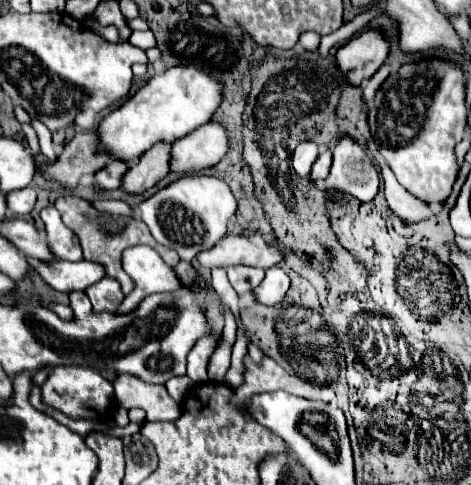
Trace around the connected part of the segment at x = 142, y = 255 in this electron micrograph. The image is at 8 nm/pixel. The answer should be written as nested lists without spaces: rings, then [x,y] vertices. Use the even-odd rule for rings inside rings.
[[[135,246],[127,248],[122,254],[122,266],[134,280],[136,288],[130,292],[120,304],[118,312],[132,312],[138,302],[154,292],[170,292],[178,286],[178,278],[174,276],[174,268],[164,264],[158,252],[150,246]]]

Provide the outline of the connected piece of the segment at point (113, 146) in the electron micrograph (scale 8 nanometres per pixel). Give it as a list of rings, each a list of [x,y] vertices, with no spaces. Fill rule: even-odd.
[[[174,66],[160,76],[152,76],[134,98],[112,110],[98,126],[98,154],[132,162],[162,140],[178,140],[206,124],[222,100],[222,86],[210,74],[190,66]]]

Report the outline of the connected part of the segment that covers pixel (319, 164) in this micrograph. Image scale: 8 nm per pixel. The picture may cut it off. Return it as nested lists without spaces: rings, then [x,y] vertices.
[[[324,150],[324,152],[320,152],[318,160],[316,160],[316,162],[314,162],[314,166],[312,166],[312,172],[310,172],[310,182],[324,180],[324,178],[328,176],[330,164],[332,164],[332,152],[330,152],[330,150]]]

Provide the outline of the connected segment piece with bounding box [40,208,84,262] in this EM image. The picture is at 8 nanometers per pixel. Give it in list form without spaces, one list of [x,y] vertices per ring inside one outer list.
[[[44,208],[40,212],[40,218],[46,226],[46,236],[48,236],[48,246],[58,256],[60,260],[70,260],[70,262],[80,262],[84,260],[82,248],[78,246],[78,238],[70,228],[66,228],[60,220],[60,214],[56,208]]]

